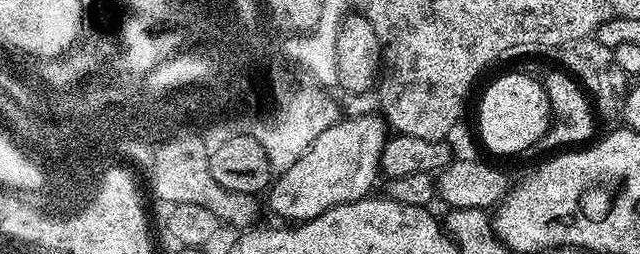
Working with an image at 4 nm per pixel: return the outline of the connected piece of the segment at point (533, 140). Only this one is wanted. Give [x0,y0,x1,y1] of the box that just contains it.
[478,74,550,154]

